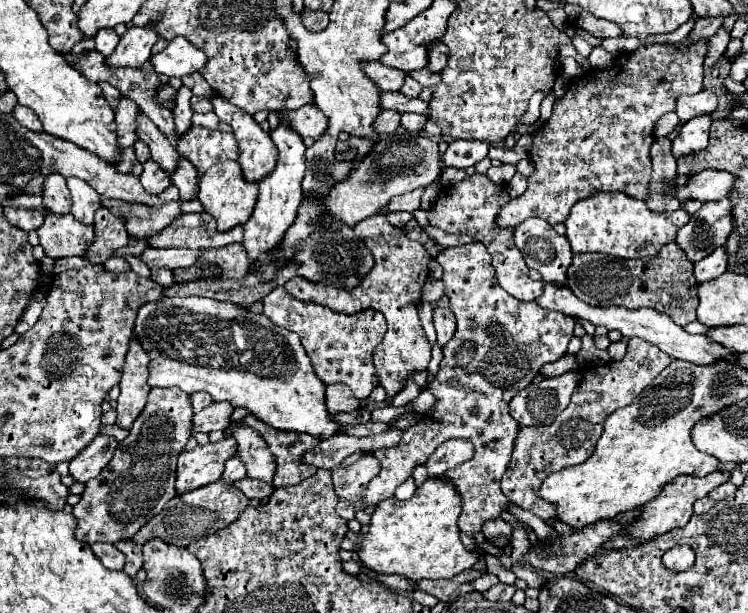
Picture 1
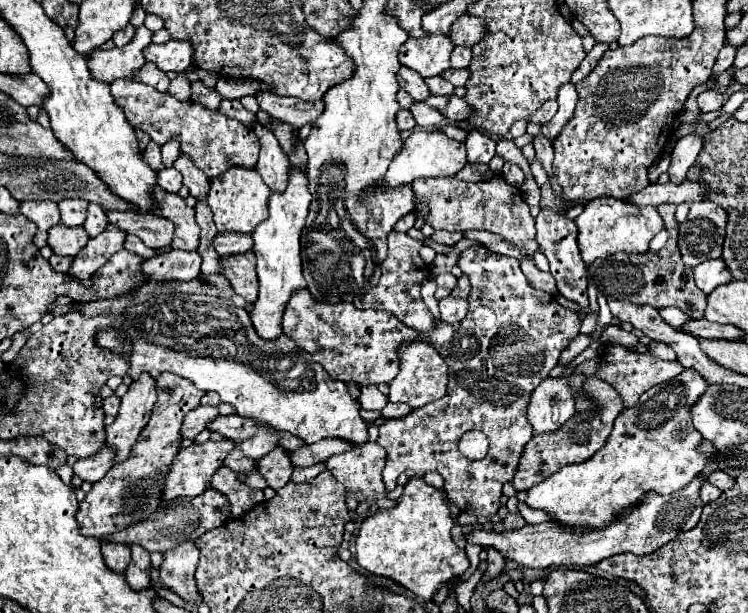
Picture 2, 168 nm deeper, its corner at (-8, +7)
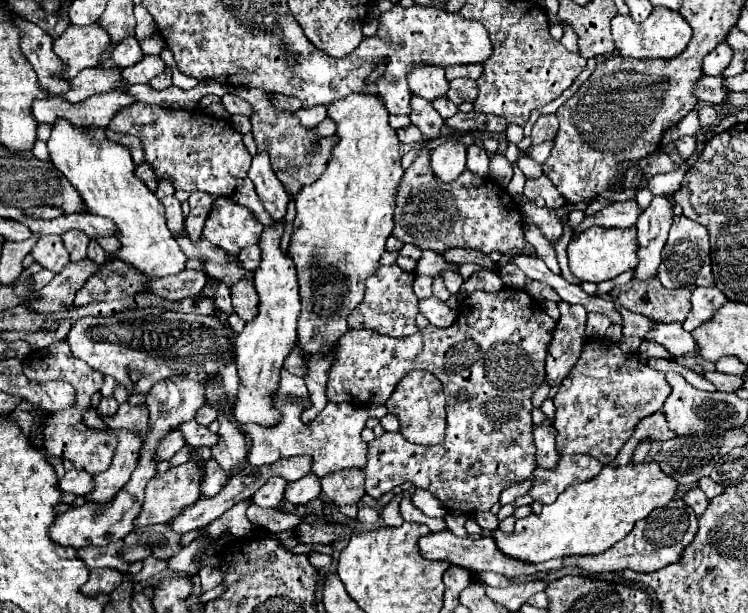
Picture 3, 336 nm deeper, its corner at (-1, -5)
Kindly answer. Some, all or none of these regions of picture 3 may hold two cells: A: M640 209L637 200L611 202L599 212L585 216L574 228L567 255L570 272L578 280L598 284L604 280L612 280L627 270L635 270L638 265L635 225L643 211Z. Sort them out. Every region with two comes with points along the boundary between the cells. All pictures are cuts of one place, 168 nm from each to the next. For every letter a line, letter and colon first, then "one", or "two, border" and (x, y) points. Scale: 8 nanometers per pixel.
A: two, border (634, 225), (629, 227), (600, 227), (592, 225), (573, 239)

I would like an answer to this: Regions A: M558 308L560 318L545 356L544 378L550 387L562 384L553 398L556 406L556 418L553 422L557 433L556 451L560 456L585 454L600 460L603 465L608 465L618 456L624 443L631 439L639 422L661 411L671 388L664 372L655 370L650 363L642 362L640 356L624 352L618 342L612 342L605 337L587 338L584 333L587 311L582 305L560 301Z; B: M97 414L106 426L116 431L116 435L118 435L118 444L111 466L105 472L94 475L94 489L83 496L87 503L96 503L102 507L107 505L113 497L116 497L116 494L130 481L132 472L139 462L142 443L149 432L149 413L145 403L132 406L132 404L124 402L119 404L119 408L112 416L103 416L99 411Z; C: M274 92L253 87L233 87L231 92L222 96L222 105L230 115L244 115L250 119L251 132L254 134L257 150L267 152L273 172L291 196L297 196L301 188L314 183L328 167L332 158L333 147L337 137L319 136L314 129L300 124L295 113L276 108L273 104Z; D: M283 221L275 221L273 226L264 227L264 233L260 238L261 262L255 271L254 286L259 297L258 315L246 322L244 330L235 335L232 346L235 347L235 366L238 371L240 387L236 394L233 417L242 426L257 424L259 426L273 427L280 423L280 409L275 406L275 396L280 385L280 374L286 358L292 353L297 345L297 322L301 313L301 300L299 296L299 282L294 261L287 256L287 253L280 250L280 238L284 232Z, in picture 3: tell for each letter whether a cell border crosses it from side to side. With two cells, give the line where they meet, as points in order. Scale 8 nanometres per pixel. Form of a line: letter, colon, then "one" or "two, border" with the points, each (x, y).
A: two, border (586, 337), (575, 364), (561, 382)
B: two, border (116, 431), (118, 429), (130, 429), (142, 441)
C: two, border (230, 92), (238, 95), (248, 104), (250, 110), (247, 117)
D: one

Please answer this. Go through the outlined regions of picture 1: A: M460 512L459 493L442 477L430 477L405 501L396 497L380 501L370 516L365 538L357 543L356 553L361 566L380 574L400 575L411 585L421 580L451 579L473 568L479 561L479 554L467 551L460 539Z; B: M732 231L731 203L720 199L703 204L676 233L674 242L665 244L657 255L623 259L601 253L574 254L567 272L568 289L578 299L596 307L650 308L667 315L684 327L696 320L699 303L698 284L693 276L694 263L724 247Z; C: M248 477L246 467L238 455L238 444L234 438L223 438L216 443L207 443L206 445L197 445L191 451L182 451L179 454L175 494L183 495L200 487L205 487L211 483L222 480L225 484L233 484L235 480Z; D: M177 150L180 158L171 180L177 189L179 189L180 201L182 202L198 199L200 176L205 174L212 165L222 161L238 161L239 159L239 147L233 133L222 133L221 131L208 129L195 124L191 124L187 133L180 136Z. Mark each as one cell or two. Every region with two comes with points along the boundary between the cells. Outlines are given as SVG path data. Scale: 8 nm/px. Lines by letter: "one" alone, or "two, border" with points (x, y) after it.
A: one
B: two, border (674, 241), (686, 258), (693, 263)
C: two, border (237, 454), (235, 453), (224, 464), (220, 476), (221, 479)
D: two, border (180, 158), (189, 161), (200, 175)

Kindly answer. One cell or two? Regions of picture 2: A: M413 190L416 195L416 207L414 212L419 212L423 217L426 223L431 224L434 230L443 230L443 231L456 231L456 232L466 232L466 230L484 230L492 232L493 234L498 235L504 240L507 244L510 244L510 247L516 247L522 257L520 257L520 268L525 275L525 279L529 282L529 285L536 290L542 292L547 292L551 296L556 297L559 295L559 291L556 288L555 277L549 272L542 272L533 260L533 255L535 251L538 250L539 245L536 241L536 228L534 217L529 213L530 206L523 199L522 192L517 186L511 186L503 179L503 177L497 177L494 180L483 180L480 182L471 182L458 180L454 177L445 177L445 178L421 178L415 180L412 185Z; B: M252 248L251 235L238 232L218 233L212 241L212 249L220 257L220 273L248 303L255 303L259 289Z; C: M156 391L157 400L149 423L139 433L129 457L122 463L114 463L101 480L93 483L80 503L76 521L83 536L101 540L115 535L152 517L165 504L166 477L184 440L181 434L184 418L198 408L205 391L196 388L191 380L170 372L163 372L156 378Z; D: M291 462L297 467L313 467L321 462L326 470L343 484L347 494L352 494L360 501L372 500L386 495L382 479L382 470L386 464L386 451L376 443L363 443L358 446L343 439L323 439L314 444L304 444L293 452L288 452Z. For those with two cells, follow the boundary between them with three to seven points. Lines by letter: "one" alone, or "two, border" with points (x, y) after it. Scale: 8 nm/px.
A: one
B: two, border (251, 251), (242, 251), (220, 257)
C: one
D: two, border (354, 445), (347, 451), (331, 455), (325, 463)

